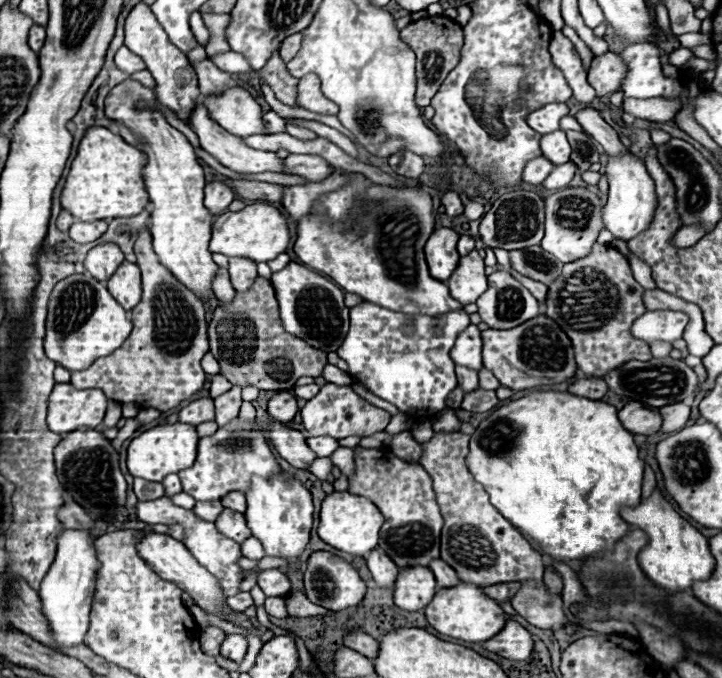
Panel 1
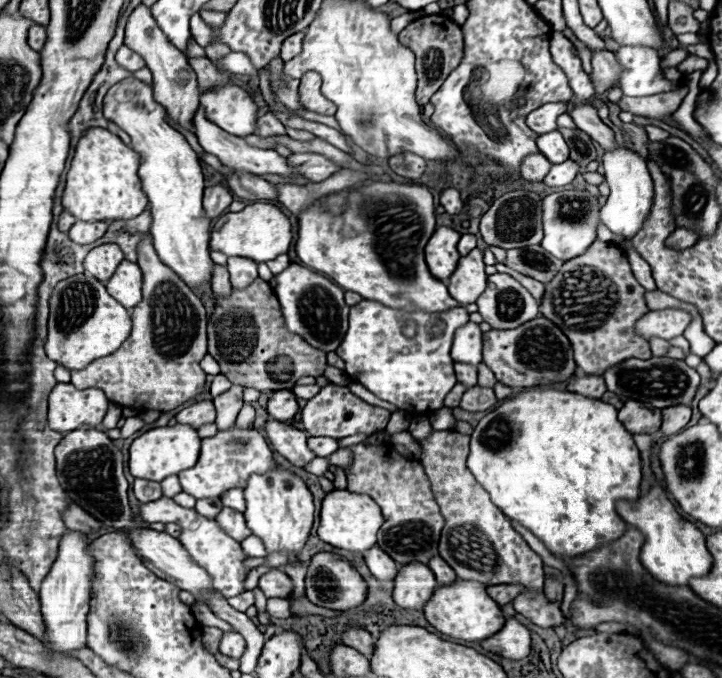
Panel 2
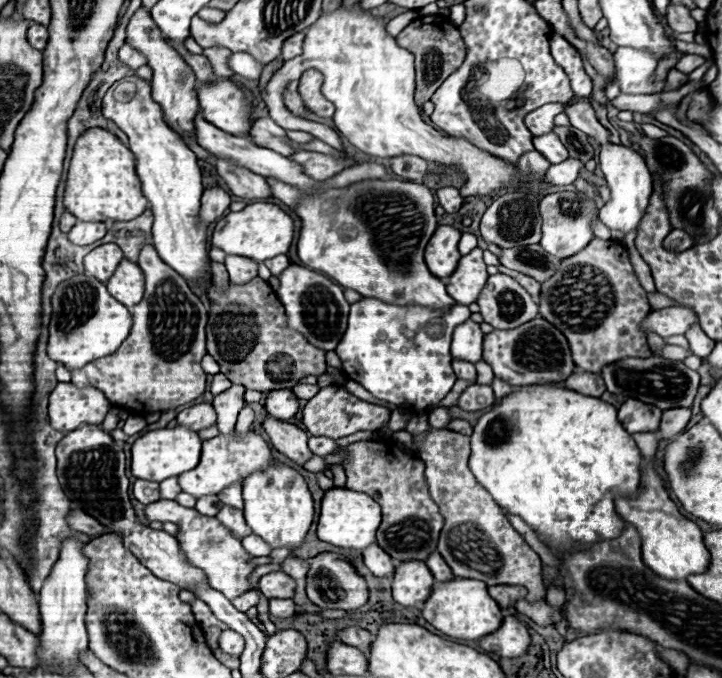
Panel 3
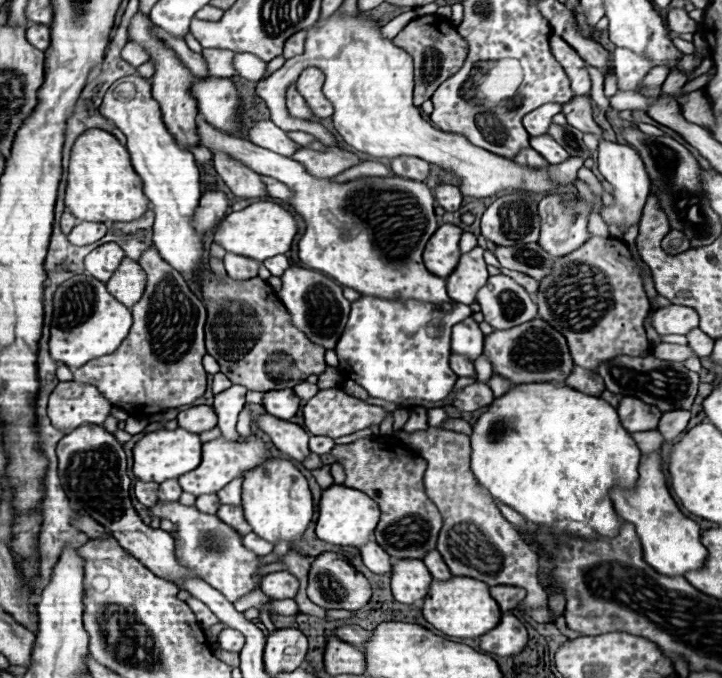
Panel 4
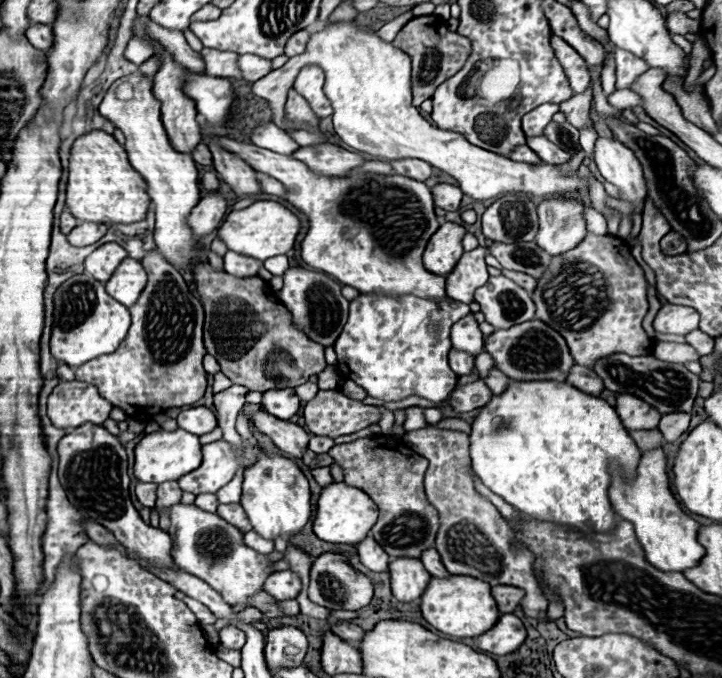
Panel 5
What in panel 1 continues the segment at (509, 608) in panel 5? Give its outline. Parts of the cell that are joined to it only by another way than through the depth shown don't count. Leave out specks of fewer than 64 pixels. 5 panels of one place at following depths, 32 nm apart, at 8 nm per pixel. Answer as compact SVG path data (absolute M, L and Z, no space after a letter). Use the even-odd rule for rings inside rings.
M508 582L508 584L500 584L500 586L486 586L484 588L484 592L496 602L510 600L518 590L520 590L520 584L516 584L516 582Z

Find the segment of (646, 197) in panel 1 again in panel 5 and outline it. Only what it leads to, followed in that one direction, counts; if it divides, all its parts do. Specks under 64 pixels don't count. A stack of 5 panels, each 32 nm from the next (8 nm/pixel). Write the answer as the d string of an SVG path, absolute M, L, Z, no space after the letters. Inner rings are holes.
M598 136L594 142L594 162L600 174L622 190L620 200L632 202L632 214L642 212L646 198L646 180L634 152L626 146L620 146L620 142L612 138Z

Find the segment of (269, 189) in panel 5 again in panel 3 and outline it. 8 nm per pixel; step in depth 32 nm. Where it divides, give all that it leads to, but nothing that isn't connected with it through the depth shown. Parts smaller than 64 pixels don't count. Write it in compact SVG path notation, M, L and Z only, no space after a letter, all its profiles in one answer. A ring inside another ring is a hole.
M266 178L266 182L270 184L270 190L274 194L274 198L282 200L286 206L290 206L292 210L296 208L296 198L298 198L298 190L284 184L284 182L278 182L278 180L272 180L272 178Z

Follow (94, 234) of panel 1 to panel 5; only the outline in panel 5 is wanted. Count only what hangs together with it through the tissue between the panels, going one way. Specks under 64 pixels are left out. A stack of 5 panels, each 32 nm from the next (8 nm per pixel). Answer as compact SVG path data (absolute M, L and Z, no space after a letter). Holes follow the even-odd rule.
M82 222L80 226L76 226L70 234L68 234L68 242L72 246L90 246L94 242L98 242L104 234L106 234L108 226L106 224L90 224L90 222Z

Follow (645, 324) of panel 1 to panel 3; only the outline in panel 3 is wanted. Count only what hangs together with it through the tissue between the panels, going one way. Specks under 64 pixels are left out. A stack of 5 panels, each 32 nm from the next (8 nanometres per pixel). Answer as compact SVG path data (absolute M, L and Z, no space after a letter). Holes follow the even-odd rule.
M670 306L670 308L650 312L644 320L644 326L648 330L656 332L658 336L666 338L666 336L674 336L674 334L686 334L686 330L690 326L694 326L696 322L698 322L698 316L694 314L692 308Z

